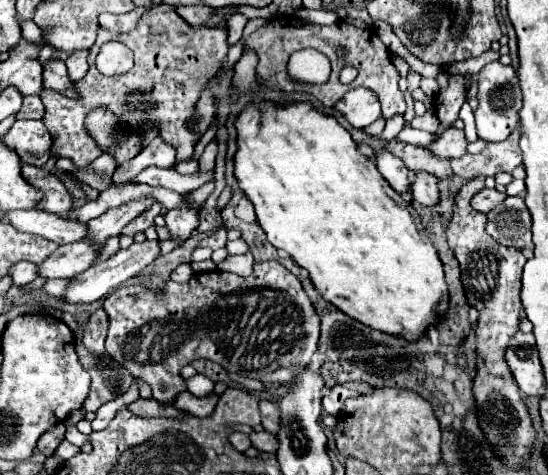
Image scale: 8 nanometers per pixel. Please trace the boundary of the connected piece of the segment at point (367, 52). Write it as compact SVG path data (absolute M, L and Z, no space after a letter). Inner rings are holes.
M338 20L332 26L318 26L318 24L308 24L308 22L290 22L290 24L266 24L262 28L258 28L256 32L252 32L246 40L244 40L244 52L246 50L254 50L258 56L258 66L256 66L256 80L262 86L274 88L274 90L282 90L282 92L292 92L292 90L304 90L308 94L312 94L314 98L318 98L324 106L334 106L350 88L370 88L374 90L376 98L382 104L382 116L388 120L396 114L404 114L406 112L406 102L404 102L404 94L398 88L398 80L400 74L396 72L392 60L390 60L390 52L384 46L384 42L376 36L374 28L356 28L344 20ZM302 48L316 48L322 54L326 54L332 62L332 76L326 84L322 86L302 86L296 84L288 78L286 74L286 62L290 58L292 52L302 50ZM338 48L344 48L344 56L338 54ZM344 64L352 64L358 68L358 78L350 84L350 86L342 86L338 82L338 72Z

